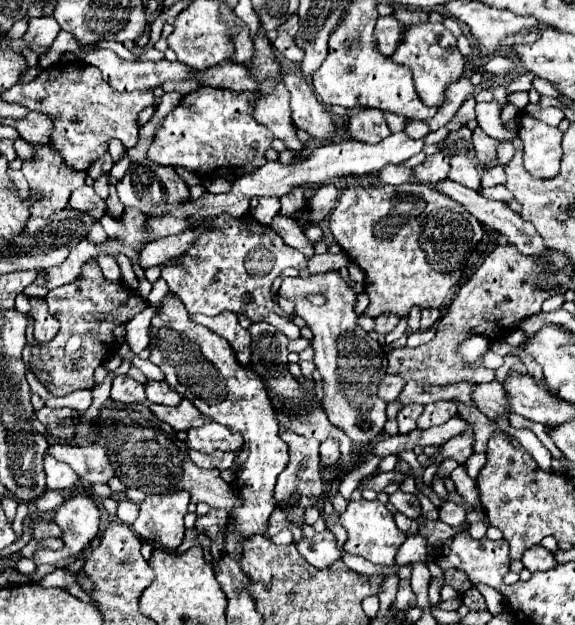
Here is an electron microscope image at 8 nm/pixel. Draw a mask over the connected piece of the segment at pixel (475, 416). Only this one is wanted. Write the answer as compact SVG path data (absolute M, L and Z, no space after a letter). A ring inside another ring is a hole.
M452 400L452 402L456 404L458 414L460 414L466 422L470 422L474 426L474 450L476 450L476 452L486 452L488 436L496 430L496 428L492 428L492 420L488 420L477 408L472 408L472 406L468 406L468 404L460 402L460 400Z

